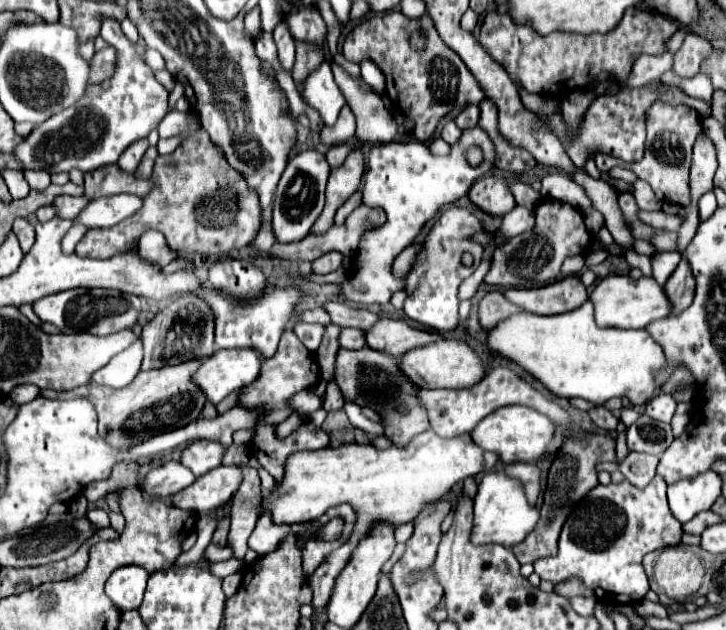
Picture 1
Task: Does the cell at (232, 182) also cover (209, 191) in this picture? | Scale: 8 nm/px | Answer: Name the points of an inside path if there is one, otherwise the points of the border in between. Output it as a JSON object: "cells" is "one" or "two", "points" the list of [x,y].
{"cells":"one","points":[[219,193]]}

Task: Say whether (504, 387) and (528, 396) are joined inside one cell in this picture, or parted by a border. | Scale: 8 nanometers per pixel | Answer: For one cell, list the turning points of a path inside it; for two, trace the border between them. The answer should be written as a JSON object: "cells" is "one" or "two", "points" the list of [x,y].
{"cells":"one","points":[[515,394]]}

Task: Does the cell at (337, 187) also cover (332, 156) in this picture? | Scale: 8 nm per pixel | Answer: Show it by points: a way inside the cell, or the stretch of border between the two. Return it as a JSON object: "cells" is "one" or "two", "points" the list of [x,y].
{"cells":"two","points":[[331,168],[337,168],[338,166],[340,166],[340,164],[343,164],[344,160],[350,155],[350,152],[353,151]]}

